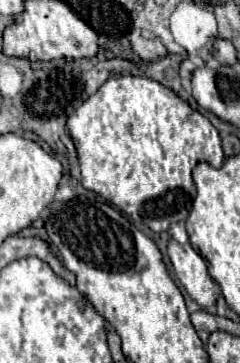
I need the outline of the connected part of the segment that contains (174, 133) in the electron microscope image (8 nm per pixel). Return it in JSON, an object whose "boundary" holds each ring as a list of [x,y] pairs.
{"boundary":[[[122,75],[122,77],[112,77],[108,79],[92,97],[88,97],[78,109],[74,115],[68,117],[66,121],[66,127],[68,127],[68,133],[76,145],[76,151],[78,151],[78,161],[80,161],[80,171],[82,171],[82,185],[98,195],[102,195],[108,203],[112,203],[114,207],[118,207],[122,213],[126,213],[132,221],[136,223],[144,223],[146,227],[150,227],[152,231],[168,231],[172,223],[178,223],[178,221],[184,221],[192,209],[192,201],[196,197],[196,185],[192,181],[192,169],[204,161],[204,163],[210,163],[212,167],[220,167],[222,161],[224,161],[224,153],[222,153],[222,145],[220,145],[220,135],[216,131],[216,127],[198,111],[194,111],[188,103],[184,103],[172,89],[164,87],[162,83],[154,81],[154,79],[148,79],[148,77],[134,77],[134,75]]]}

